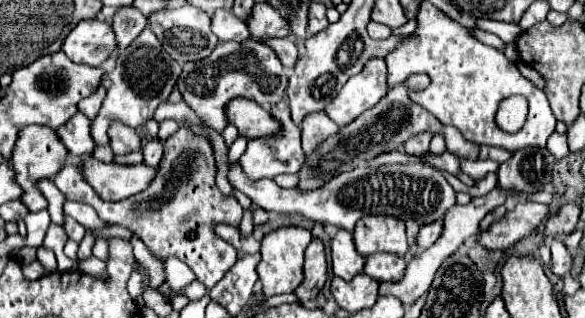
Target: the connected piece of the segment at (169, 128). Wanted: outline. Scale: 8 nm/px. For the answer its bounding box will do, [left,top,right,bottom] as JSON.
[158,119,180,139]

